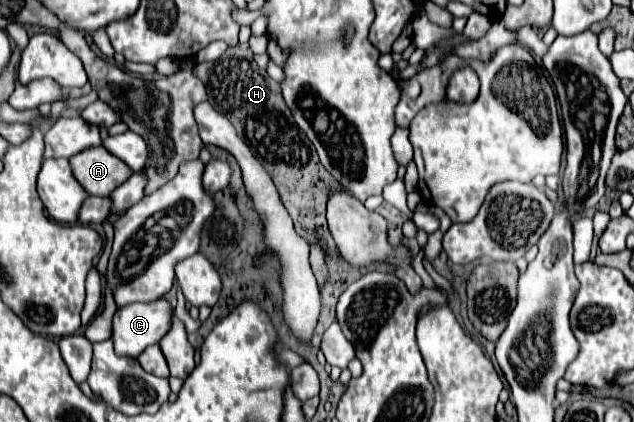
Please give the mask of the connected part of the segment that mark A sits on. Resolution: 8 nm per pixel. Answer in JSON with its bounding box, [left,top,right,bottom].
[70,145,134,195]

